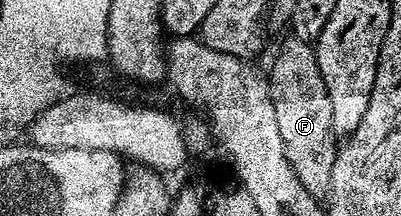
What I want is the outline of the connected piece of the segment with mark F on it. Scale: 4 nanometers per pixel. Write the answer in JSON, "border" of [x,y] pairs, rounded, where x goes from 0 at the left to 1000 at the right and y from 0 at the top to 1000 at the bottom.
{"border":[[[736,162],[721,176],[678,282],[668,398],[713,736],[743,819],[743,847],[753,847],[778,912],[798,921],[815,898],[843,685],[823,569],[823,440],[813,384],[803,384],[803,329],[793,329],[786,222]]]}

